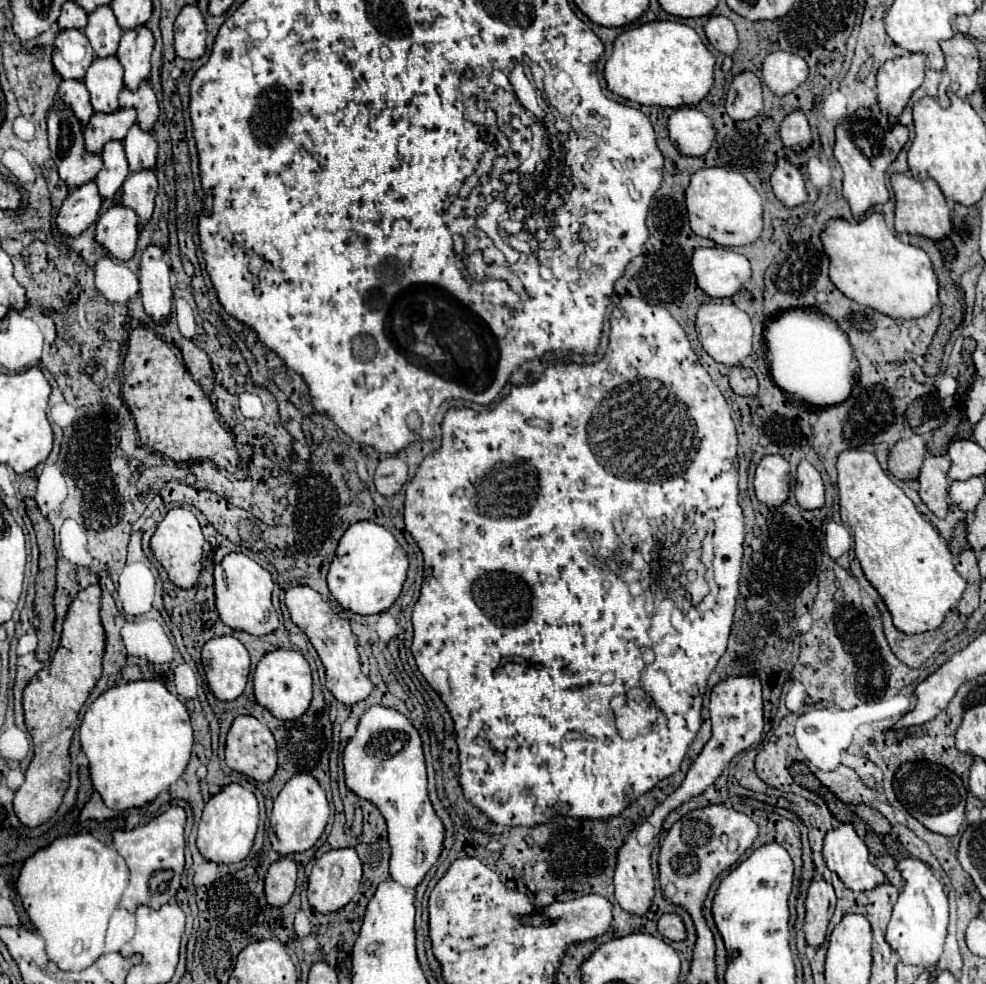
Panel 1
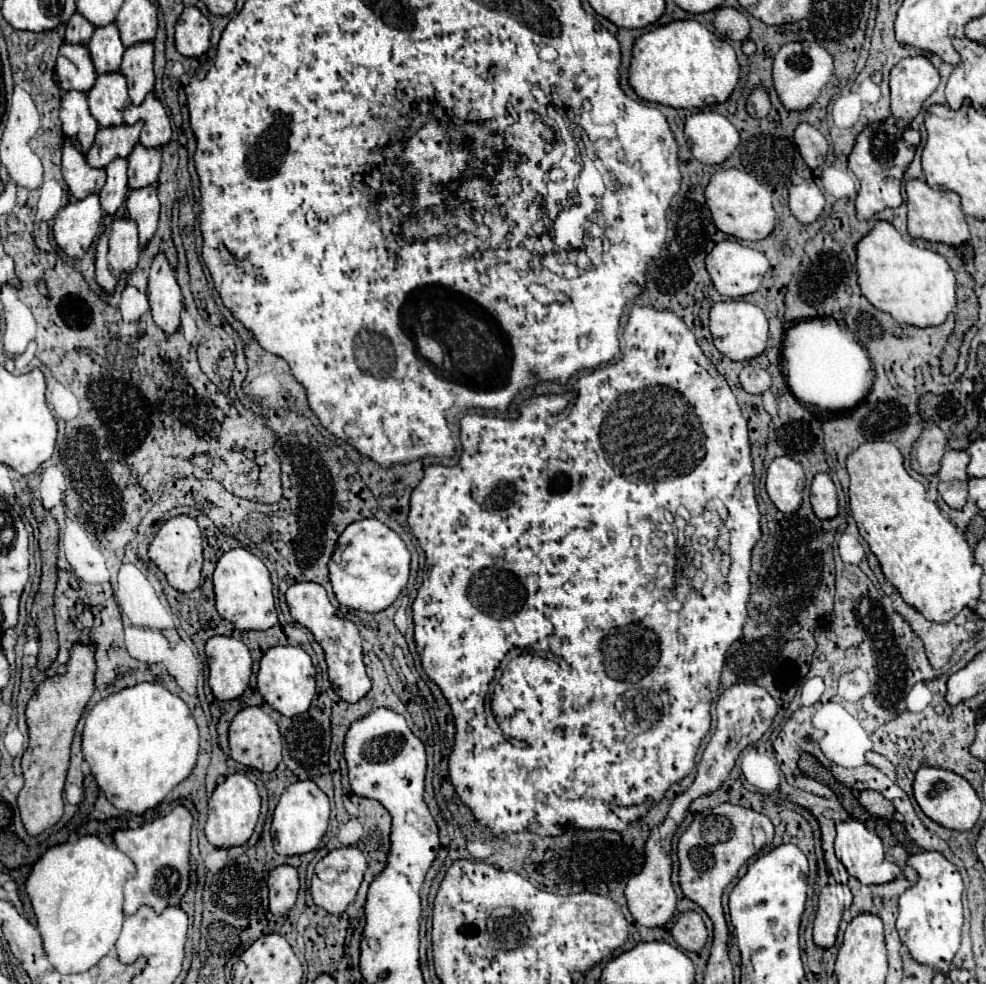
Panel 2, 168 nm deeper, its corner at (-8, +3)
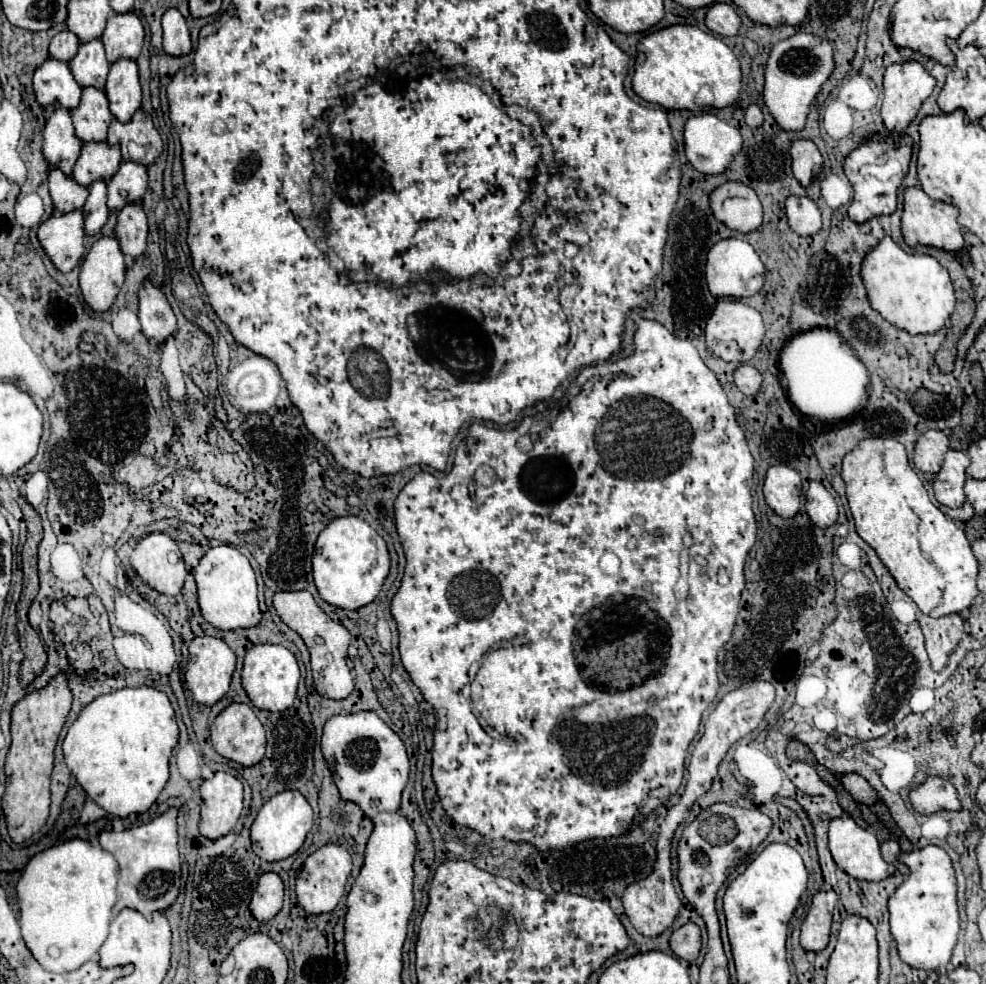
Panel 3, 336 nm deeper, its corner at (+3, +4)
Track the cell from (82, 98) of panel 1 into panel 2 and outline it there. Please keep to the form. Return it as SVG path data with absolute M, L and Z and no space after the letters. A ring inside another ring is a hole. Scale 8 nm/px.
M67 91L61 99L61 131L63 137L71 137L73 143L87 153L97 133L97 121L87 107L87 95L79 91Z

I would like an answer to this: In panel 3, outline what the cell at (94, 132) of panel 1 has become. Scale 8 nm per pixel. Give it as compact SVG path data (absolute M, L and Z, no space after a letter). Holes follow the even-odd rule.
M86 142L74 166L72 178L84 186L90 186L96 178L108 180L118 170L120 160L120 144L110 146L108 142Z

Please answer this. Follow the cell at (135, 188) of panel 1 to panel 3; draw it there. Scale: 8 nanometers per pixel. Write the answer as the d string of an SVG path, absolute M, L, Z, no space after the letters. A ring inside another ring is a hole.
M130 202L118 212L116 238L120 242L122 252L132 258L138 258L146 250L148 220L138 202Z

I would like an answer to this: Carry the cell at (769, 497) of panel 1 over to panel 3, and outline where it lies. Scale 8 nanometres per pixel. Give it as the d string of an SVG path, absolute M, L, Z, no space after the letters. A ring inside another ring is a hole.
M784 464L770 466L764 478L764 498L766 504L782 518L792 518L800 508L802 482L800 474Z

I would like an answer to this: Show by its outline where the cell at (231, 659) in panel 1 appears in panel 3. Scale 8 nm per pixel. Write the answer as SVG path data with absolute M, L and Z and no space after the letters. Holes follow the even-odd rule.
M200 636L190 642L190 658L188 658L188 672L186 672L186 684L194 696L196 702L200 704L216 704L230 688L232 674L236 668L236 654L232 648L218 638L212 636Z

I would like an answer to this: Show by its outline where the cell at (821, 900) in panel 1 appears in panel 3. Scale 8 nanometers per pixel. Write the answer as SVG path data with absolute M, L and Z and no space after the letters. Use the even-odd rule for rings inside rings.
M816 892L812 898L812 906L802 922L802 934L800 944L804 950L820 952L828 944L830 936L830 924L832 924L832 910L836 906L836 892Z

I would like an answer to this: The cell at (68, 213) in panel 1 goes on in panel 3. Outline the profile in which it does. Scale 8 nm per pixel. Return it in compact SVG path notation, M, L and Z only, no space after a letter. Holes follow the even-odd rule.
M82 210L54 212L38 226L38 240L60 272L70 272L84 254L84 214Z

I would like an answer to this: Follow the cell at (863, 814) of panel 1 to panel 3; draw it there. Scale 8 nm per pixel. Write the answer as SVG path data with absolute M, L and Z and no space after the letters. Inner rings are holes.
M846 774L842 776L842 786L850 792L850 796L866 806L876 804L876 790L858 774Z

